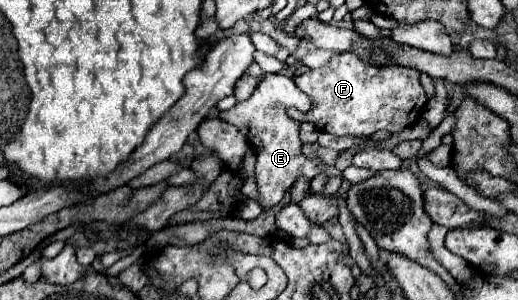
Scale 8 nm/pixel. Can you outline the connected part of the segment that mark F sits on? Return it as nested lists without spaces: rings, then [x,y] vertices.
[[[335,54],[325,66],[297,76],[295,84],[313,98],[315,110],[301,113],[289,108],[287,114],[297,122],[311,122],[333,136],[373,136],[379,130],[401,132],[419,120],[419,112],[427,102],[417,70],[367,66],[355,54]]]

